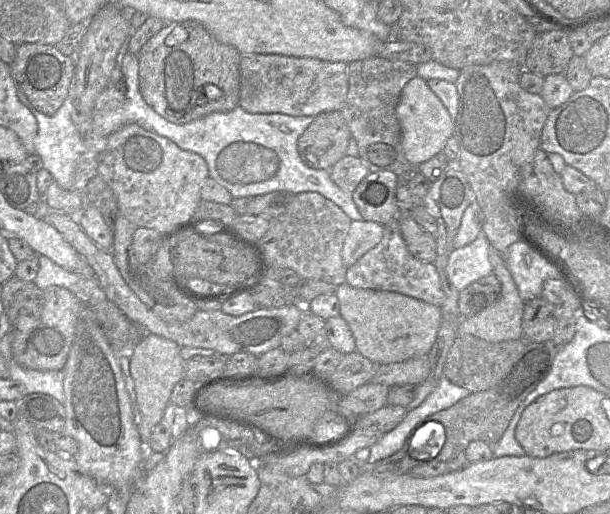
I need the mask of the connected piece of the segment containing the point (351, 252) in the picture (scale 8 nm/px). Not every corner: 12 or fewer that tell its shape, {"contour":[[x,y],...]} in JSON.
{"contour":[[352,220],[342,259],[348,268],[375,247],[384,226]]}

